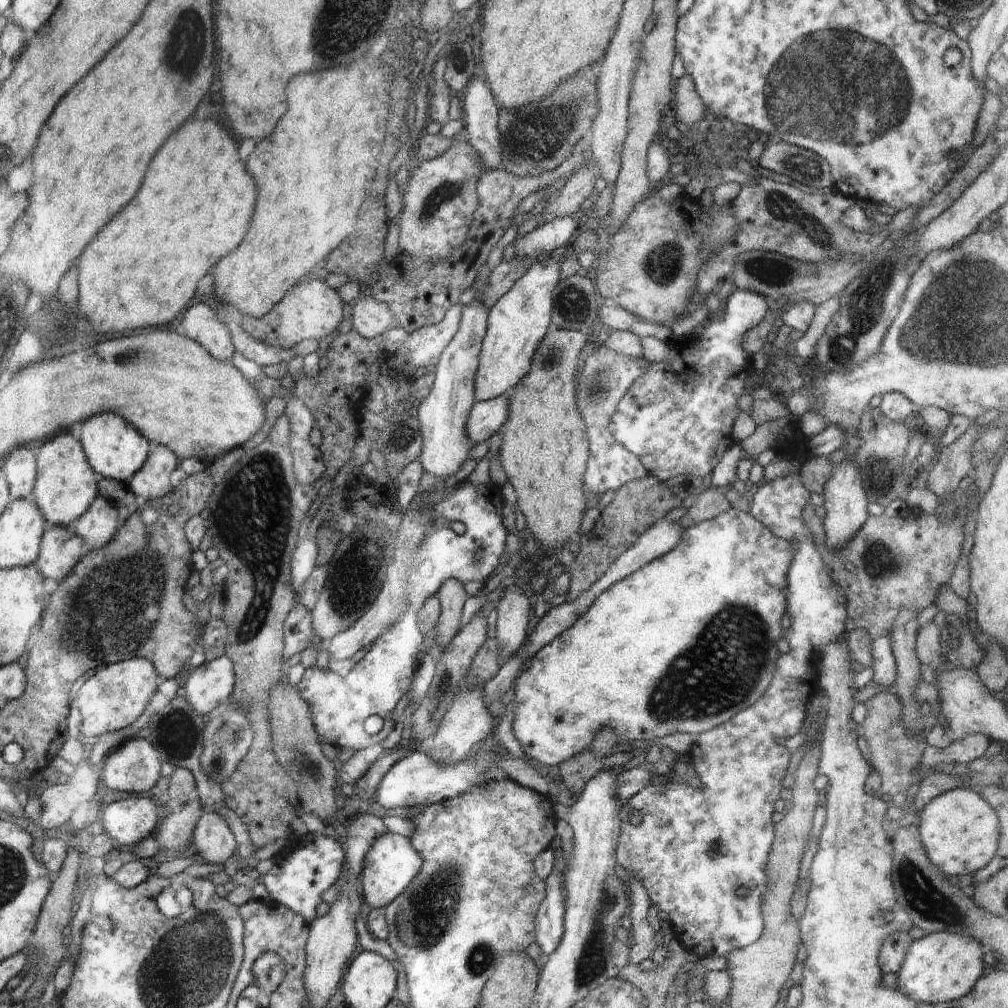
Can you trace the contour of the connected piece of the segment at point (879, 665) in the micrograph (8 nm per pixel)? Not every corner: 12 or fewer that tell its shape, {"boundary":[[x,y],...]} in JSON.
{"boundary":[[890,634],[873,638],[873,681],[897,677]]}

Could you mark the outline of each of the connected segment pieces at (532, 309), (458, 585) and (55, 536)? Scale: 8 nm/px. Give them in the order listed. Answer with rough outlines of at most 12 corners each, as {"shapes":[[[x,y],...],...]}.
{"shapes":[[[533,264],[487,314],[478,402],[511,393],[550,326],[560,270]],[[456,579],[436,593],[441,614],[434,635],[447,645],[460,629],[468,595]],[[50,526],[36,566],[64,580],[82,558],[73,527]]]}

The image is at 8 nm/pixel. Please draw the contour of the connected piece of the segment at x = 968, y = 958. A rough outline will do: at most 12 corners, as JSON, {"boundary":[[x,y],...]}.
{"boundary":[[948,931],[910,943],[895,987],[929,1005],[966,996],[986,950]]}

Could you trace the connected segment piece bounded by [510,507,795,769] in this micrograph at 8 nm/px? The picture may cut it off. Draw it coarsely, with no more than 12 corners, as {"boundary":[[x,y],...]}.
{"boundary":[[730,507],[531,658],[547,769],[770,686],[791,541]]}

